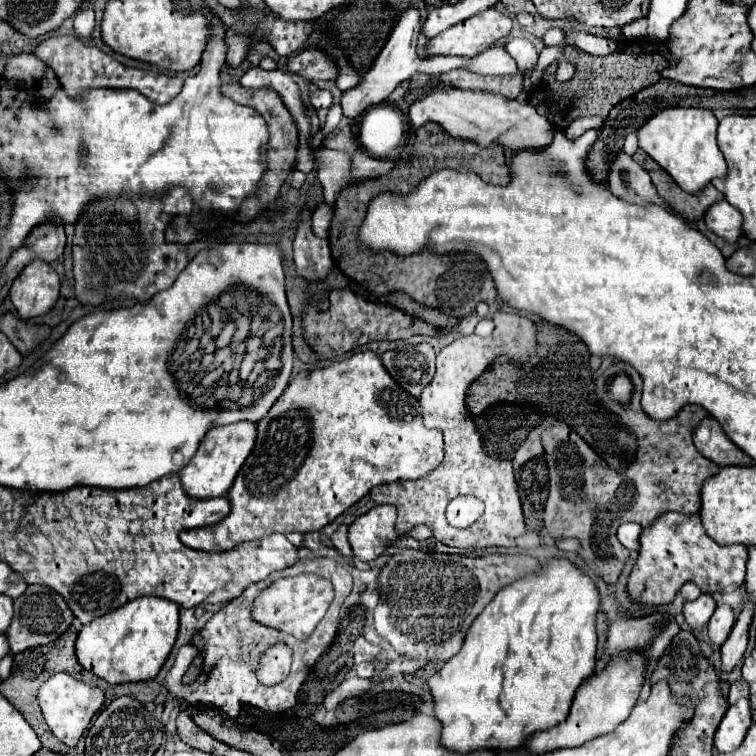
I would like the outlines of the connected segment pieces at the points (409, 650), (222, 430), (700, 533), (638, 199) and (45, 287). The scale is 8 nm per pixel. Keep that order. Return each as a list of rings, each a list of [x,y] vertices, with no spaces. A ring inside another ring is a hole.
[[[403,549],[389,557],[379,573],[379,605],[375,609],[375,629],[379,637],[391,643],[397,655],[415,659],[425,657],[429,663],[445,663],[459,653],[463,637],[473,619],[485,609],[493,595],[505,585],[517,581],[525,573],[533,571],[539,561],[525,553],[487,553],[483,557],[461,557],[447,553],[429,553],[421,549]]]
[[[235,423],[235,425],[209,429],[205,433],[195,457],[179,471],[179,477],[181,477],[181,483],[183,483],[183,489],[187,491],[187,495],[193,495],[197,499],[225,497],[229,493],[241,465],[253,451],[255,437],[257,437],[255,423]]]
[[[665,513],[641,533],[639,559],[629,575],[627,589],[633,599],[647,605],[671,603],[681,585],[693,581],[703,593],[731,593],[745,583],[745,545],[717,545],[707,537],[699,515]]]
[[[627,153],[617,155],[617,159],[613,159],[613,167],[609,167],[609,189],[613,191],[613,195],[635,205],[665,205],[659,199],[649,179],[649,173],[639,163],[635,163]]]
[[[41,259],[31,261],[13,281],[9,299],[21,319],[33,319],[45,315],[59,297],[59,275]]]

